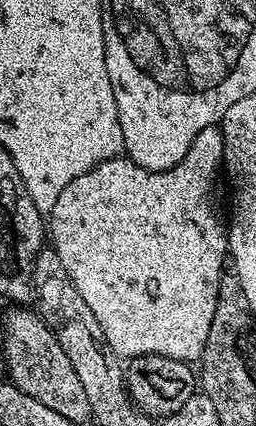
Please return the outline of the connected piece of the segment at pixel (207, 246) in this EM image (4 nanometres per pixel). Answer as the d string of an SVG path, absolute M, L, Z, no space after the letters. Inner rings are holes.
M218 126L206 127L197 133L189 153L173 169L168 171L150 171L141 165L137 165L132 159L116 157L89 169L89 173L81 173L77 181L69 181L65 189L61 189L61 197L57 197L57 205L49 213L49 239L53 242L53 249L65 265L65 273L77 285L77 293L89 309L93 309L93 317L101 325L105 333L105 341L109 341L112 351L124 360L130 361L142 355L160 355L173 359L186 359L195 361L202 356L205 349L205 341L209 337L209 325L213 325L213 313L217 309L217 297L219 296L219 272L229 255L227 246L227 232L224 224L219 224L215 211L211 208L211 190L215 187L215 178L220 178L223 167L223 133Z

